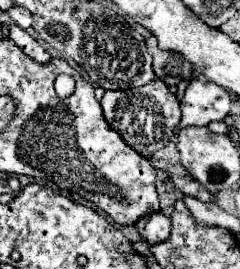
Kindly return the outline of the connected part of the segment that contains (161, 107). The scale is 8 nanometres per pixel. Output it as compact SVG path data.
M152 79L144 87L126 91L106 91L102 97L102 111L108 125L140 155L152 155L174 139L174 127L180 123L180 103L170 93L166 83Z

